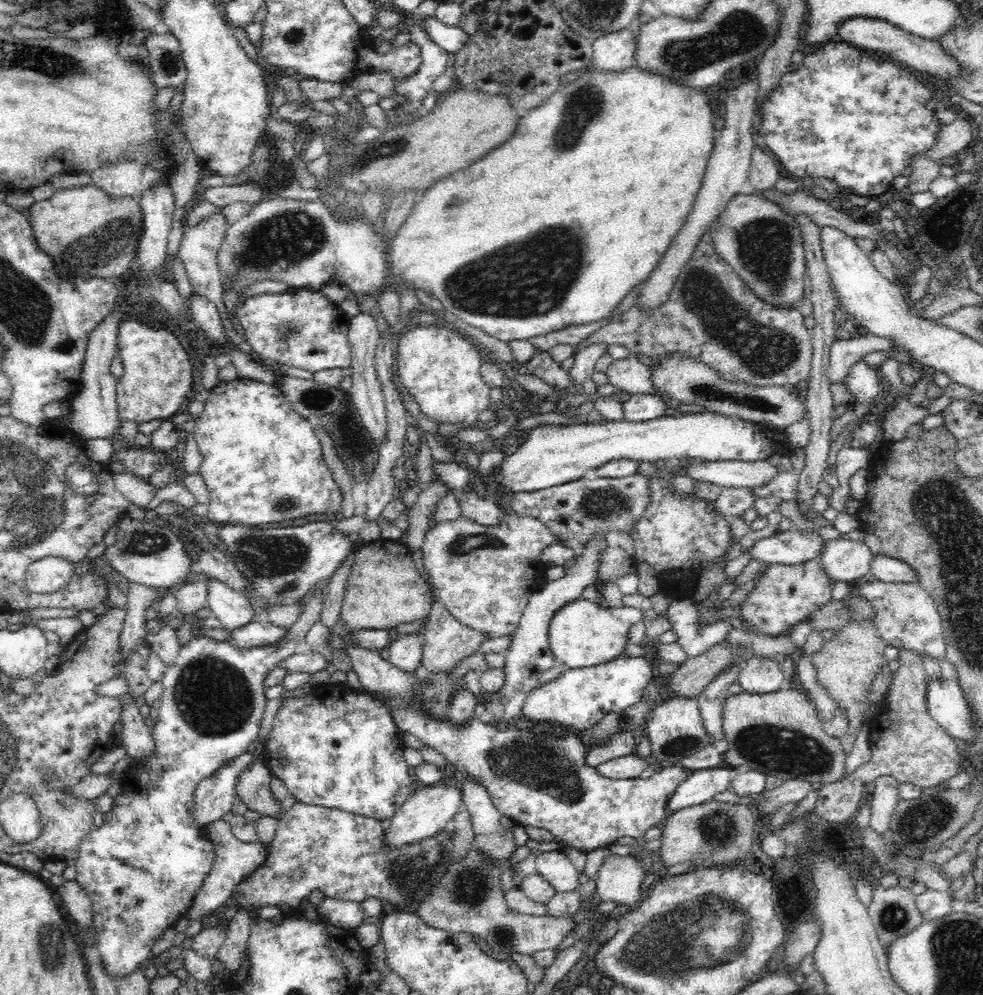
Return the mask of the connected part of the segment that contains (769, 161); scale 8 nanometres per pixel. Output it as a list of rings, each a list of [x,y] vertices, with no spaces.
[[[755,142],[755,149],[751,158],[748,180],[757,191],[770,190],[781,178],[778,162],[767,155],[762,146]]]

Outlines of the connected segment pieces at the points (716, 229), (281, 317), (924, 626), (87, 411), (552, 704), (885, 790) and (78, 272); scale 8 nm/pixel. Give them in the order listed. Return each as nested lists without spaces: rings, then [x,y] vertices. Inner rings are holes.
[[[750,194],[734,196],[726,209],[720,214],[709,229],[714,250],[720,258],[740,276],[748,285],[752,293],[765,303],[778,307],[792,309],[792,303],[801,300],[807,292],[806,259],[803,245],[803,236],[799,224],[793,215],[790,215],[780,205],[762,197]]]
[[[290,286],[281,293],[261,293],[250,296],[236,307],[235,316],[238,324],[244,328],[245,348],[273,365],[287,364],[312,373],[329,368],[343,369],[351,366],[351,348],[347,337],[351,318],[340,309],[339,305],[332,303],[320,291]]]
[[[868,573],[862,578],[849,581],[847,585],[847,595],[861,596],[872,605],[876,614],[872,623],[876,624],[880,638],[885,641],[886,645],[930,655],[937,660],[945,660],[944,630],[937,604],[917,582],[882,582],[872,573]]]
[[[112,311],[90,333],[80,375],[80,388],[71,400],[70,430],[80,440],[108,439],[118,434],[121,420],[116,400],[117,378],[110,373],[110,362],[117,356],[118,325],[122,322],[122,316],[124,311]]]
[[[644,657],[616,658],[597,667],[565,668],[556,680],[543,683],[531,690],[521,713],[533,722],[564,726],[584,732],[608,712],[620,714],[643,698],[644,689],[654,680],[653,668]]]
[[[879,776],[874,780],[873,798],[870,805],[869,826],[874,832],[882,834],[889,830],[898,804],[898,780],[893,776]]]
[[[91,182],[86,186],[73,187],[70,190],[56,190],[50,200],[35,202],[30,206],[26,215],[37,247],[51,256],[56,269],[60,269],[64,277],[74,273],[74,277],[116,278],[129,270],[135,260],[143,218],[140,201],[136,202],[132,197],[112,199],[102,191],[102,188]]]

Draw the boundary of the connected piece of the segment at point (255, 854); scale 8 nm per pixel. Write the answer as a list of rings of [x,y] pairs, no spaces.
[[[223,819],[214,820],[206,825],[206,833],[208,839],[214,843],[214,851],[216,856],[212,862],[212,868],[208,872],[208,876],[204,879],[200,891],[192,901],[185,918],[190,920],[190,927],[193,930],[198,926],[204,915],[221,912],[226,906],[226,901],[233,896],[236,886],[240,880],[244,880],[244,876],[248,876],[250,872],[256,870],[260,864],[264,864],[268,851],[266,844],[258,840],[254,842],[240,842],[232,832],[230,825]]]

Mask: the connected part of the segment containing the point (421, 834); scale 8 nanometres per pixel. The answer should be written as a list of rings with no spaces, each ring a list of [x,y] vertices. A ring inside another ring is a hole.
[[[441,781],[430,786],[417,786],[415,792],[389,818],[390,826],[384,830],[383,844],[389,848],[400,848],[404,844],[414,844],[418,840],[435,836],[440,830],[451,826],[454,816],[463,807],[463,794],[457,783],[451,786]]]

